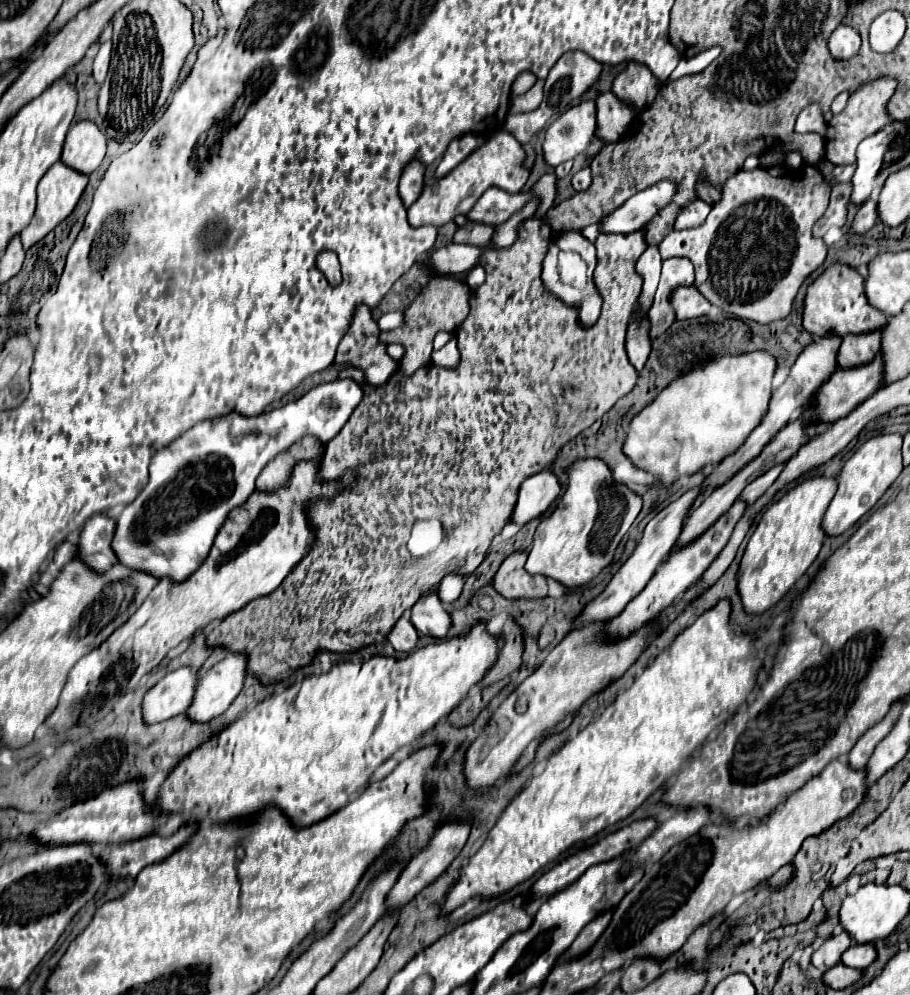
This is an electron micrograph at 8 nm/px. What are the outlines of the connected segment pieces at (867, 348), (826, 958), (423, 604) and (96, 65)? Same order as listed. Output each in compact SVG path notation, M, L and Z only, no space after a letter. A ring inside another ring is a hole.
M881 331L865 335L845 335L837 351L837 367L845 369L855 365L867 365L879 353L879 345L881 345Z
M841 931L841 933L835 933L831 935L811 957L811 965L817 967L819 971L827 971L831 967L835 967L839 961L841 961L841 955L843 951L847 951L851 947L851 937Z
M437 593L419 599L411 609L411 621L415 629L423 635L431 635L437 639L443 639L447 635L449 617L451 615L443 609L443 603L439 601Z
M107 41L107 43L103 43L103 45L99 47L99 53L97 53L95 61L93 61L93 79L95 79L97 83L103 83L105 75L107 75L109 59L111 59L111 41Z

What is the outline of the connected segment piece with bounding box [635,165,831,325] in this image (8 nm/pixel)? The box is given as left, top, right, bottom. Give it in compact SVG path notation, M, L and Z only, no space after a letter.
M813 165L793 167L771 167L771 169L751 169L739 171L723 183L723 199L713 205L713 211L697 229L673 231L661 245L647 247L647 251L637 261L637 273L643 277L643 293L637 303L637 317L647 313L653 305L653 295L657 291L662 260L672 257L687 257L695 265L695 285L697 291L711 303L721 307L725 313L747 317L761 325L785 319L791 311L793 299L803 285L803 281L825 261L827 247L823 241L813 239L811 227L823 215L829 203L831 189L823 183L823 175Z

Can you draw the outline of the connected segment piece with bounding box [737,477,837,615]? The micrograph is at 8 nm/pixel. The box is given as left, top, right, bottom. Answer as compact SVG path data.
M813 477L797 483L777 503L767 507L759 525L755 527L739 565L739 585L743 611L761 615L771 609L795 585L795 581L815 561L825 533L821 533L821 519L829 501L833 499L837 481L831 477Z

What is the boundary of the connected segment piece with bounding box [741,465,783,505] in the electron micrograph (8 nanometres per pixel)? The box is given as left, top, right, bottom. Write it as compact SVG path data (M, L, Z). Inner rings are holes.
M777 465L777 467L769 469L767 473L763 473L761 477L757 477L753 483L749 483L749 485L743 489L741 499L747 501L747 505L753 505L753 503L775 483L775 479L779 477L781 471L783 471L783 465Z

